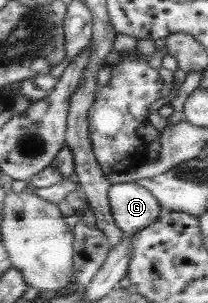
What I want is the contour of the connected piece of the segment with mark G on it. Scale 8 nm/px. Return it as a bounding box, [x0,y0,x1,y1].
[109,181,164,235]

